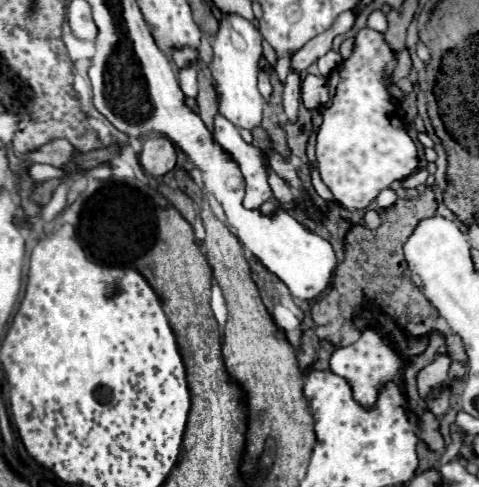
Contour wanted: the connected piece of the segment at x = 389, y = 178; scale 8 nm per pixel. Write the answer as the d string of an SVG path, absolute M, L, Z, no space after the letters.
M364 27L354 37L354 49L348 59L344 59L336 71L328 77L330 101L322 109L322 125L316 135L316 161L322 181L328 185L336 201L344 207L352 209L366 209L382 189L388 189L394 181L402 181L418 169L418 149L412 137L402 123L398 109L400 103L390 95L392 71L398 63L398 53L390 49L384 41L384 35Z

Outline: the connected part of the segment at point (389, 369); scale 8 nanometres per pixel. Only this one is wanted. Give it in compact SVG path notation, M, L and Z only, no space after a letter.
M366 327L360 333L360 339L348 347L336 349L330 357L330 371L344 377L350 387L356 403L360 407L374 407L376 399L384 387L384 383L400 383L402 377L402 363L394 347L378 333L376 327Z

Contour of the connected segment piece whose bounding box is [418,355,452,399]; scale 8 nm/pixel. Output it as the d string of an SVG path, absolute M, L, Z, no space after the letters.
M436 355L434 363L430 363L426 369L422 369L418 373L418 391L424 399L428 397L428 393L432 389L436 389L442 381L446 381L450 363L452 363L452 359L448 355Z

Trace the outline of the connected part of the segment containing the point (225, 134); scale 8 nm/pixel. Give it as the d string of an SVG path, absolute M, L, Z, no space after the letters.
M216 115L214 119L214 137L216 143L226 151L232 161L238 163L244 181L246 181L246 195L244 195L244 207L246 209L260 209L262 203L272 199L272 189L268 185L268 171L264 167L264 153L254 143L246 143L238 127L230 123L228 119L222 119L222 115Z

